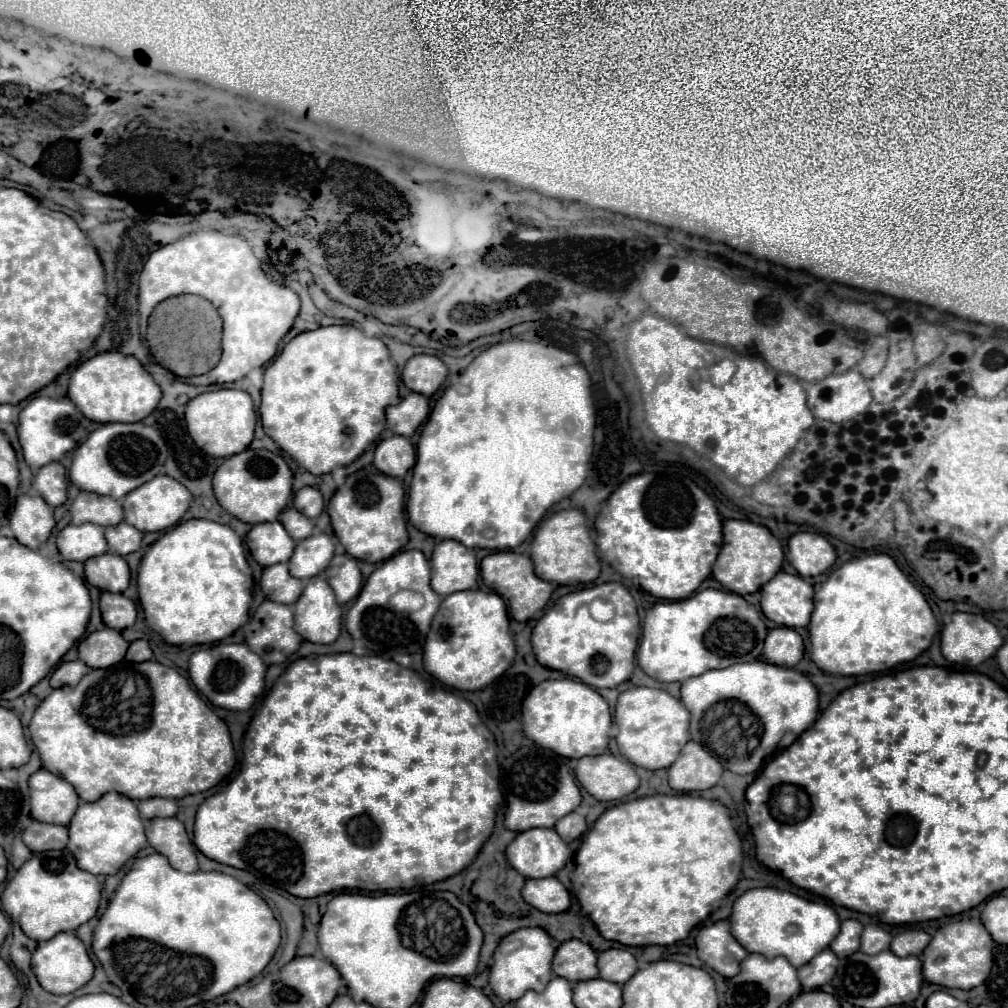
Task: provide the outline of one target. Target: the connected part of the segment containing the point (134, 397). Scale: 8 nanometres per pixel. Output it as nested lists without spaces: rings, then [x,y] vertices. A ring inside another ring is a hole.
[[[102,352],[80,364],[70,378],[68,398],[92,422],[140,422],[160,402],[160,386],[134,356]]]

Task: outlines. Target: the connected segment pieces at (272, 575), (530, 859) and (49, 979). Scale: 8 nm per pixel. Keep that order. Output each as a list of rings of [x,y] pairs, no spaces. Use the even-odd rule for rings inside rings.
[[[274,564],[270,568],[264,568],[260,586],[262,586],[262,592],[272,602],[294,604],[298,600],[298,596],[302,594],[304,582],[294,580],[294,576],[290,576],[288,564]]]
[[[550,828],[520,832],[506,848],[508,862],[524,878],[554,876],[572,858],[568,844]]]
[[[60,932],[54,936],[54,940],[46,940],[38,944],[34,956],[32,956],[32,970],[40,982],[40,986],[46,992],[54,994],[72,994],[74,990],[82,988],[86,982],[90,982],[94,974],[94,964],[88,958],[88,952],[82,944],[82,940],[74,932]]]

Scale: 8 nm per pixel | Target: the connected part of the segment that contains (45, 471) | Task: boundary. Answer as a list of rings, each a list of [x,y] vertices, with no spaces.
[[[50,462],[42,466],[36,476],[32,486],[38,490],[38,494],[52,506],[60,506],[67,500],[68,484],[66,484],[66,470],[60,462]]]

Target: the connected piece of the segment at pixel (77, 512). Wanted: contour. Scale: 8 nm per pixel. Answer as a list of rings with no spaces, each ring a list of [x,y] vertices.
[[[80,492],[70,506],[74,524],[98,524],[98,526],[114,526],[124,520],[122,502],[110,496],[98,496],[92,492]]]

